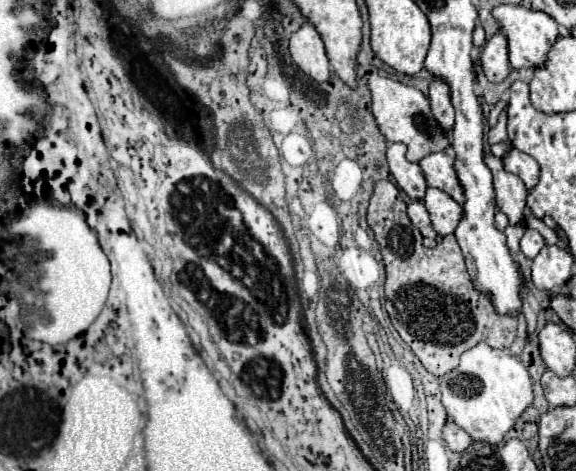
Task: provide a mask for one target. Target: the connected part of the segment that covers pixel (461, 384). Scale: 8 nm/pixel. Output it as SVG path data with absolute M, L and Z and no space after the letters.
M478 343L460 357L460 365L440 379L442 403L448 417L462 427L474 441L498 445L512 429L516 419L532 403L532 379L526 367L506 349L492 349L488 343Z

